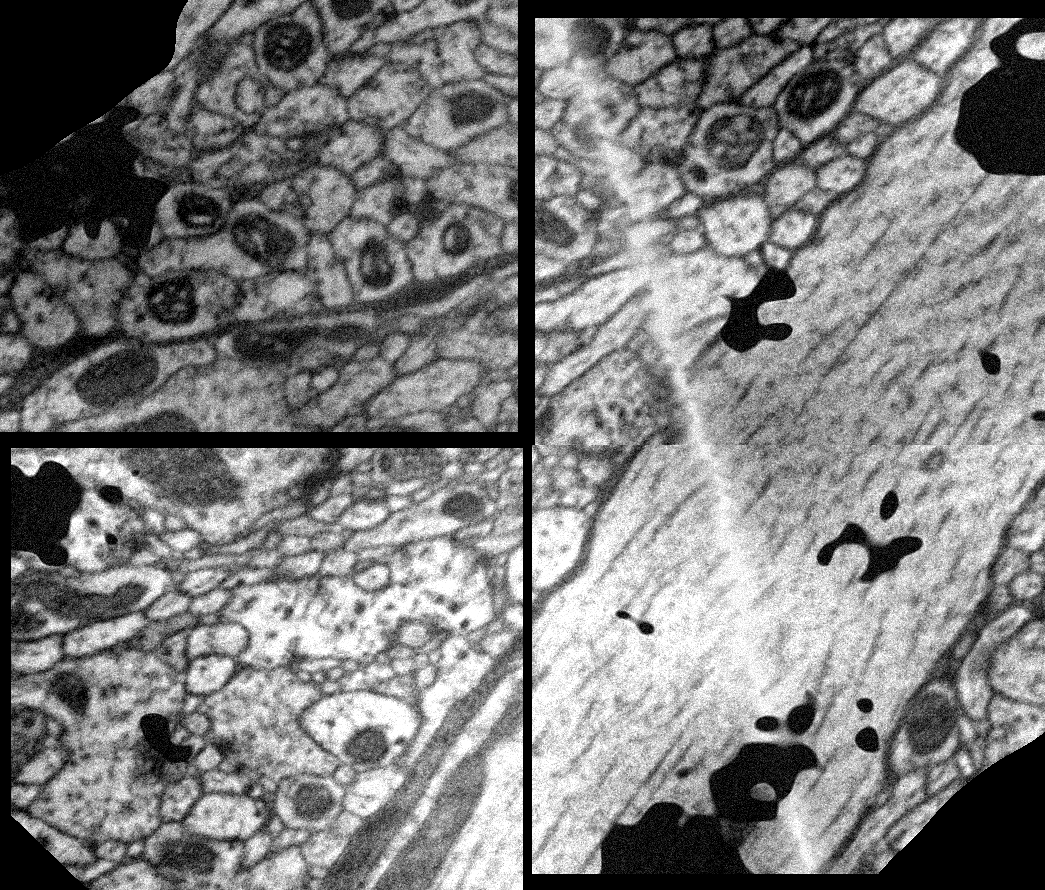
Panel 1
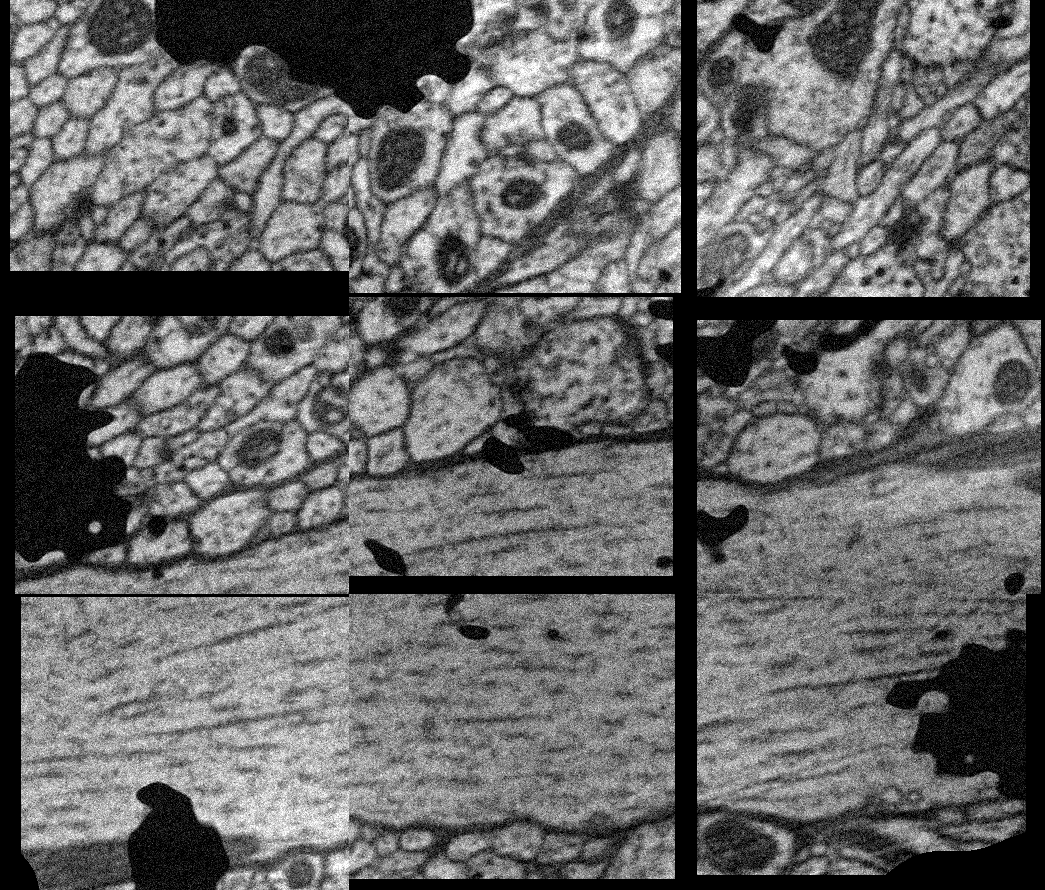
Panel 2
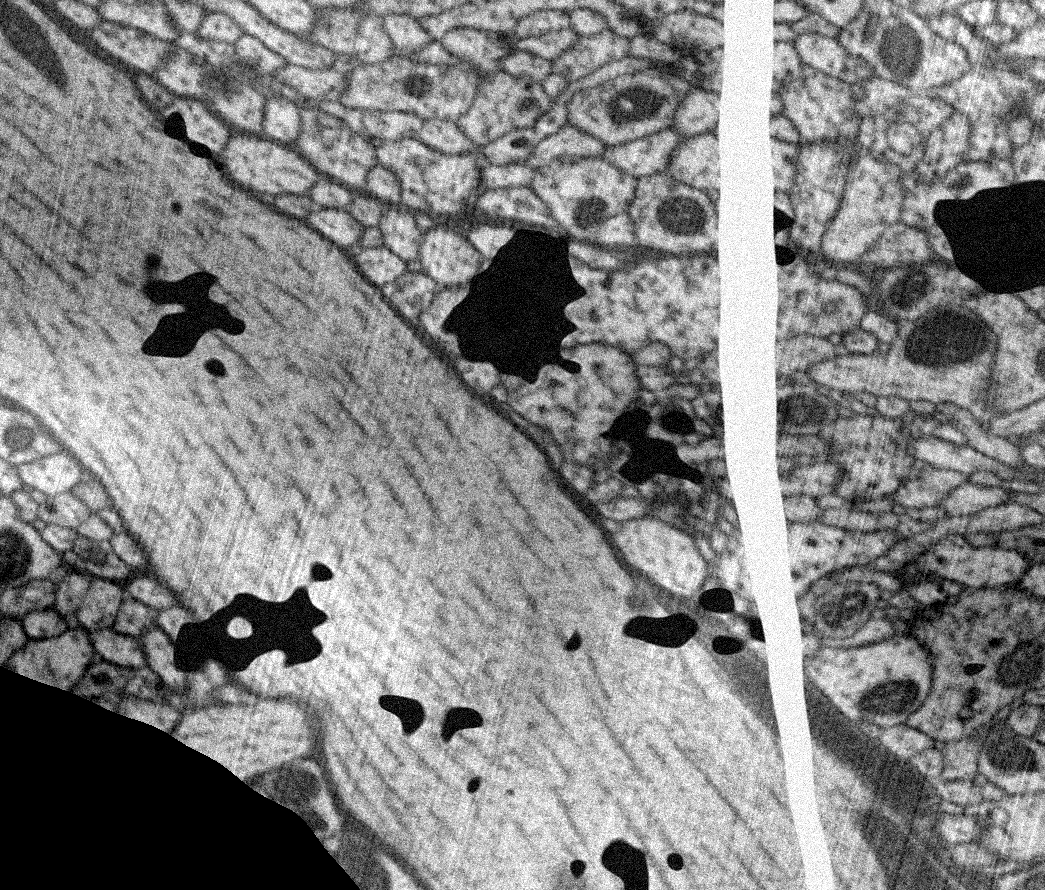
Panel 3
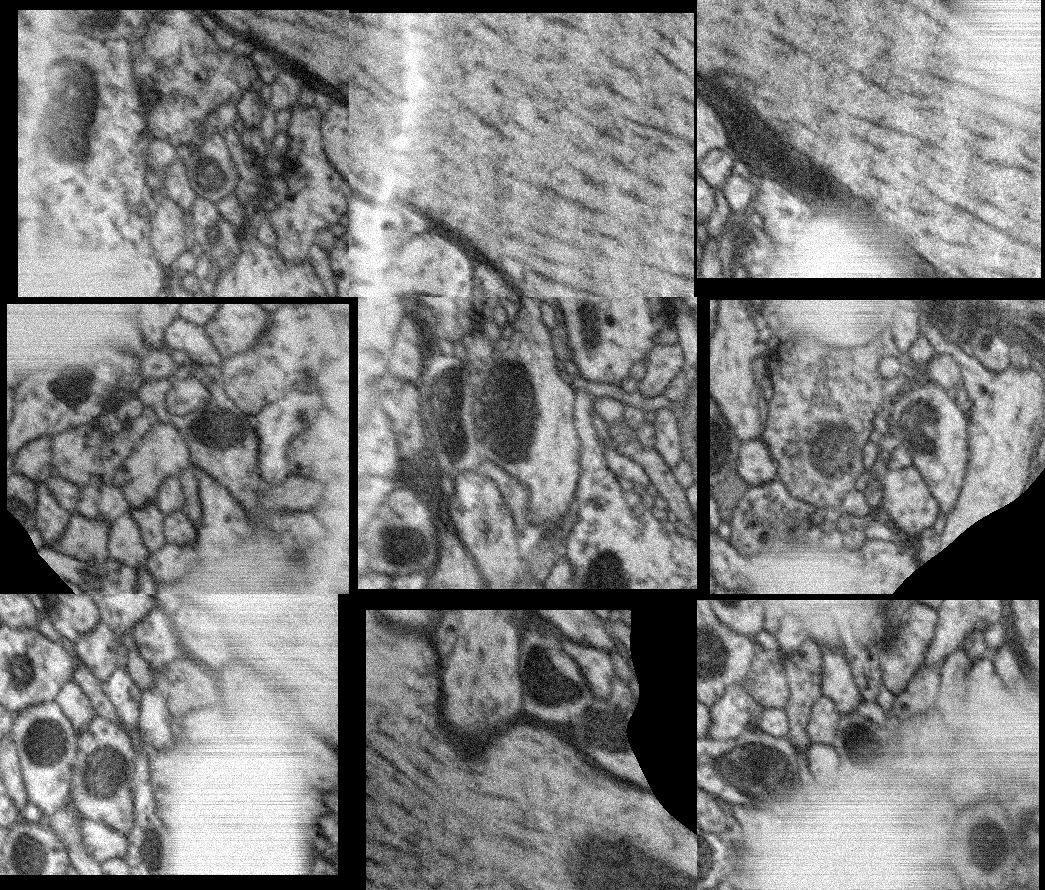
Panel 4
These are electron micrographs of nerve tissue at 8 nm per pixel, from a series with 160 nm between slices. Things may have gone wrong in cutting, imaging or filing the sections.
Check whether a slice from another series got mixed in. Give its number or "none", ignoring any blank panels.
none

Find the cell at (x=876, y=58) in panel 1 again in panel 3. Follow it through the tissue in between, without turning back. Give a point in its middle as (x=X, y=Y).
(x=282, y=121)

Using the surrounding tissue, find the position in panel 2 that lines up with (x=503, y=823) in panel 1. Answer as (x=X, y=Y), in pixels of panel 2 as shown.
(x=1014, y=534)

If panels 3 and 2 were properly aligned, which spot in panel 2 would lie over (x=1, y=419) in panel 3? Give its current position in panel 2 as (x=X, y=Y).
(x=285, y=870)

